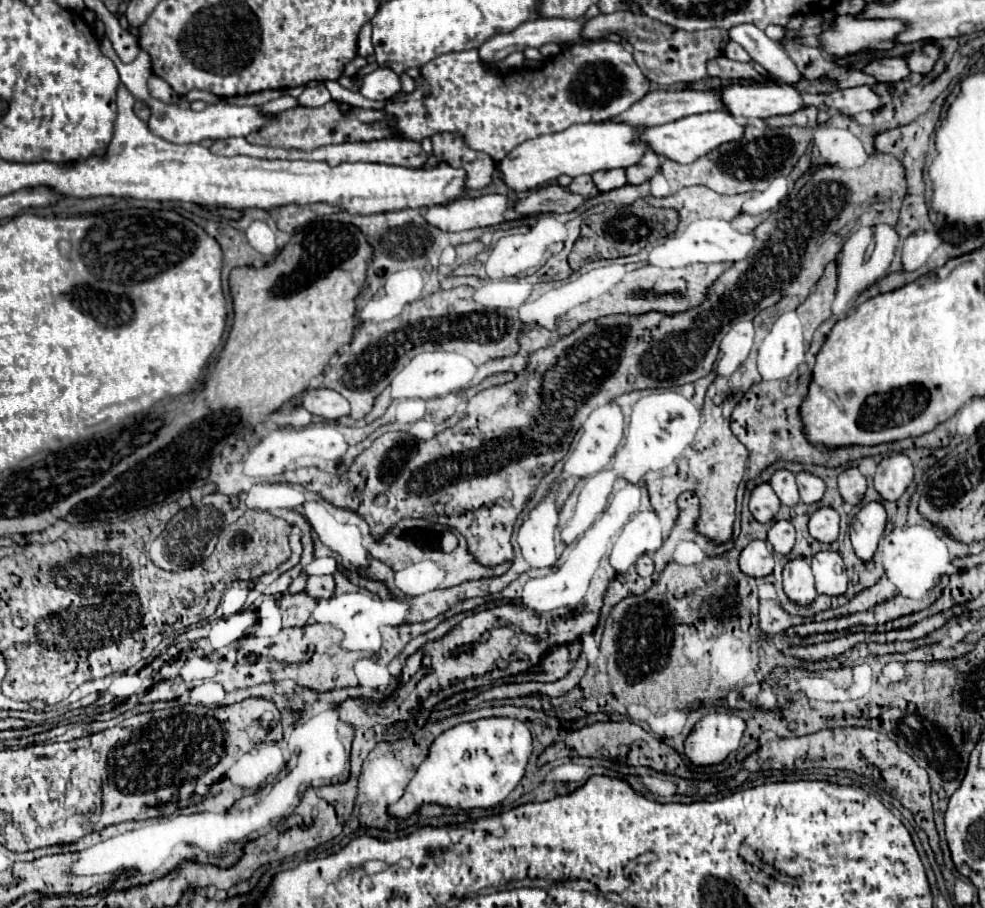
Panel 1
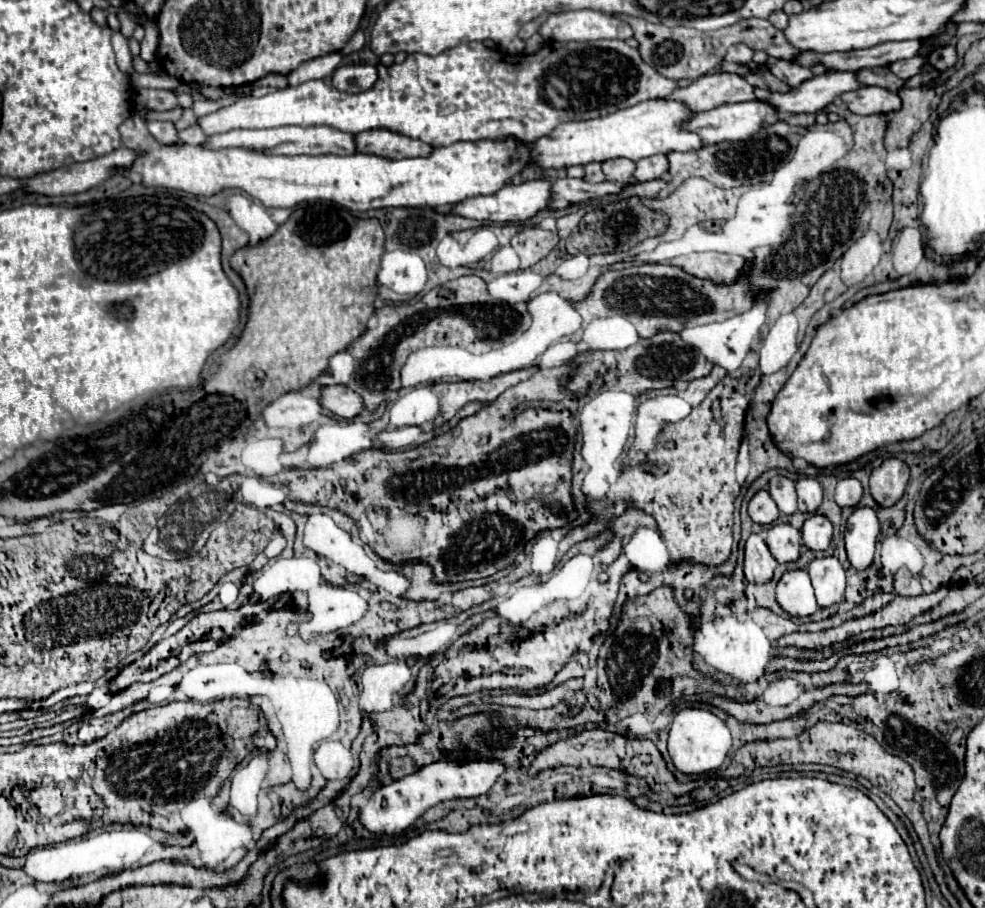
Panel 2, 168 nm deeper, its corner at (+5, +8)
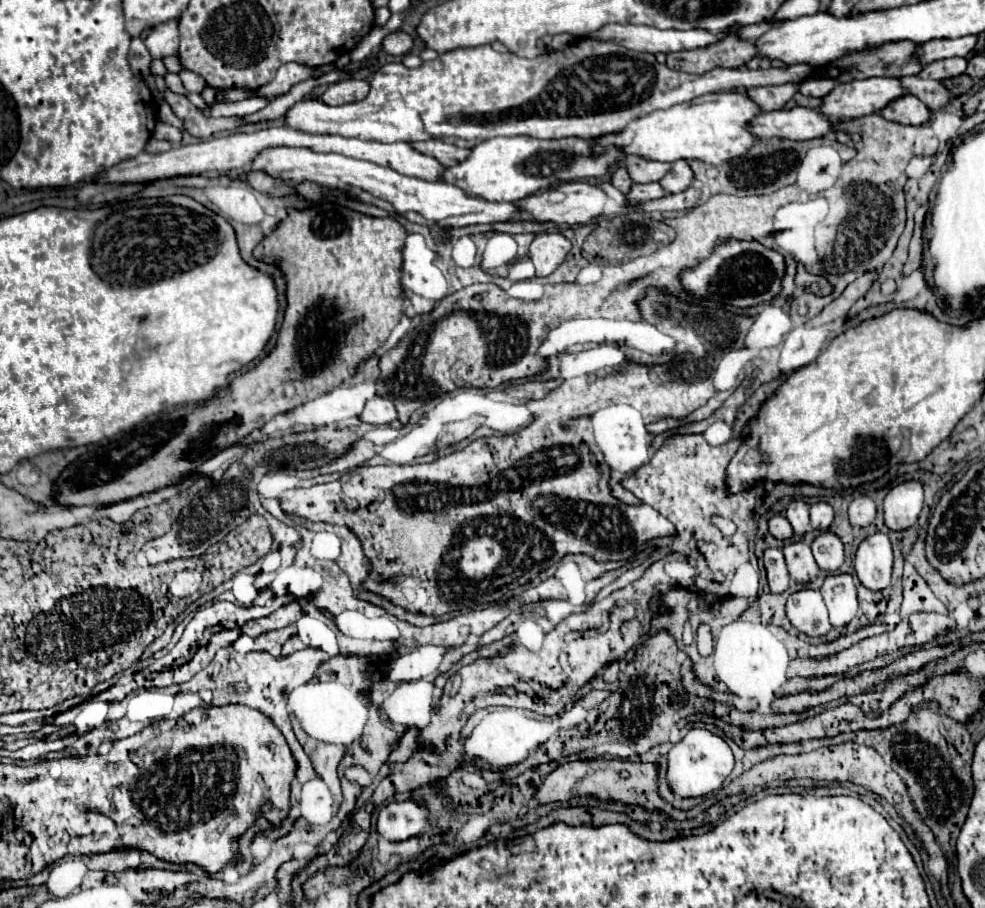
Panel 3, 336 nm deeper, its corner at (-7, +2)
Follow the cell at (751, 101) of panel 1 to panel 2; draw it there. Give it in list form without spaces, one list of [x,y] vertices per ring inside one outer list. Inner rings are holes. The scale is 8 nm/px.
[[[832,71],[820,77],[812,77],[788,93],[778,93],[762,87],[754,87],[754,95],[758,101],[770,103],[780,113],[818,113],[828,103],[832,103],[840,93],[858,89],[854,73]]]

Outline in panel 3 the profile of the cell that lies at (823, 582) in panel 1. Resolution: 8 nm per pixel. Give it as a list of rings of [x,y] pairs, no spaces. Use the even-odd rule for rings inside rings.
[[[842,573],[826,577],[820,593],[830,611],[832,627],[846,627],[856,617],[858,599],[852,575]]]

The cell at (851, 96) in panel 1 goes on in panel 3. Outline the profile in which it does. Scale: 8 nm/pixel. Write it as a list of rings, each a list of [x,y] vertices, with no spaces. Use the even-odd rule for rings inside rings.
[[[906,95],[904,99],[896,99],[896,103],[884,107],[882,117],[902,125],[924,125],[930,121],[932,111],[918,97]]]

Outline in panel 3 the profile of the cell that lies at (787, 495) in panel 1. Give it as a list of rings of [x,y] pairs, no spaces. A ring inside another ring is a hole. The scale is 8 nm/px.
[[[792,501],[786,509],[786,517],[796,535],[806,535],[812,531],[810,519],[808,519],[808,505],[804,501]]]

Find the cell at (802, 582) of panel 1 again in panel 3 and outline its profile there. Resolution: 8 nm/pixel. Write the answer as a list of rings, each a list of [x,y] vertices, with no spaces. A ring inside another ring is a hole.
[[[802,589],[792,593],[786,603],[786,617],[800,633],[808,637],[822,637],[832,629],[820,591]]]

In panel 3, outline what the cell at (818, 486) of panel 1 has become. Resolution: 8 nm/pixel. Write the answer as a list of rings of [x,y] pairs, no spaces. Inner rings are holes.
[[[814,503],[810,507],[810,521],[812,521],[812,529],[828,531],[828,527],[834,521],[834,509],[828,503]]]

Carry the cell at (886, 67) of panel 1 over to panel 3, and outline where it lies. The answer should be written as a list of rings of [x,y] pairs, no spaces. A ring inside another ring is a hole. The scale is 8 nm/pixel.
[[[952,57],[952,59],[940,59],[930,63],[918,77],[922,79],[950,79],[950,77],[958,77],[966,71],[968,59],[966,57]]]

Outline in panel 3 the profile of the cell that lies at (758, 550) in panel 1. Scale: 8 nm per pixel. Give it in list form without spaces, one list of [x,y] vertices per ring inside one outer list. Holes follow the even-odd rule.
[[[780,549],[764,551],[764,567],[768,573],[768,585],[772,593],[784,593],[788,589],[790,577],[784,563],[784,555]]]

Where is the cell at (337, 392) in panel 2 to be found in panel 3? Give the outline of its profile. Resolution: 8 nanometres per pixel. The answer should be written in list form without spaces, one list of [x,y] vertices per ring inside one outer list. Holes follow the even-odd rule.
[[[374,397],[366,403],[360,419],[364,419],[366,423],[376,423],[376,425],[388,425],[398,421],[398,411],[394,407],[394,403],[386,397]]]

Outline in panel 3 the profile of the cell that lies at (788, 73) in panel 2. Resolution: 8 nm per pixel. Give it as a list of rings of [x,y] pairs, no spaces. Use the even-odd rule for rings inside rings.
[[[810,79],[810,83],[802,83],[800,93],[810,97],[826,97],[836,87],[834,79]]]

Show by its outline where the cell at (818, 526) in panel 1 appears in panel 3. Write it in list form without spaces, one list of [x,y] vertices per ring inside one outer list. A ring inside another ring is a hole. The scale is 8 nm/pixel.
[[[824,531],[812,541],[812,555],[822,571],[834,573],[844,563],[844,545],[834,533]]]

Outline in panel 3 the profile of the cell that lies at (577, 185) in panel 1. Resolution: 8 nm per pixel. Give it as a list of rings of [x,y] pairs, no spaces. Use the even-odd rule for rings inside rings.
[[[618,167],[618,169],[614,171],[614,175],[612,175],[612,185],[614,185],[616,189],[620,189],[622,193],[628,193],[630,187],[634,185],[634,181],[630,179],[630,175],[628,175],[628,171],[626,171],[624,167]]]

